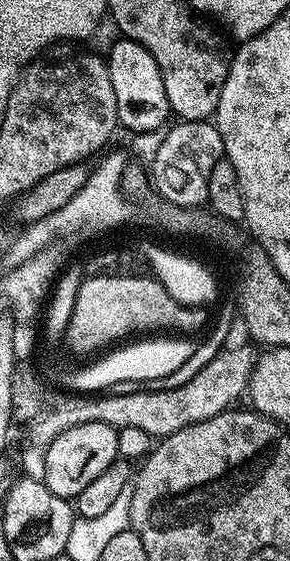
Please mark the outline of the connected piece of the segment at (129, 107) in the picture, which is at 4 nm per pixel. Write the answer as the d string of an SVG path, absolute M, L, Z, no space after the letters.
M120 37L118 41L105 54L105 61L109 80L113 80L113 96L117 96L119 126L131 130L132 135L163 130L172 113L169 96L165 96L165 80L161 80L161 68L157 68L157 60L153 60L147 49L132 38Z

